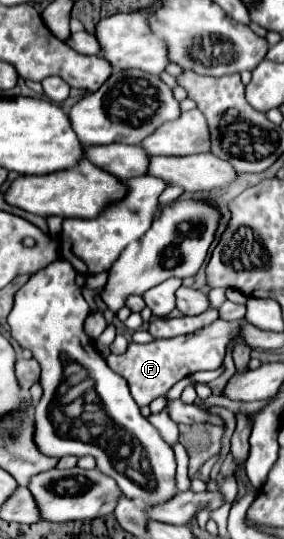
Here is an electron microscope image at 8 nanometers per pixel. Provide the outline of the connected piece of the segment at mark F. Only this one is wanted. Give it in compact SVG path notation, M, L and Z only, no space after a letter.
M217 319L209 327L203 327L201 331L189 333L189 335L179 335L171 339L155 339L147 345L137 345L129 343L129 349L123 355L109 355L107 363L109 367L119 373L131 389L131 395L139 407L149 405L153 399L165 395L179 379L193 375L197 371L207 371L207 369L217 369L223 359L229 343L241 339L241 327L247 323L247 319L237 319L237 321L223 321Z

